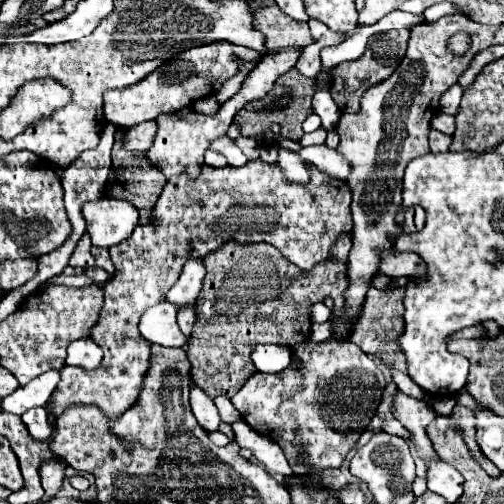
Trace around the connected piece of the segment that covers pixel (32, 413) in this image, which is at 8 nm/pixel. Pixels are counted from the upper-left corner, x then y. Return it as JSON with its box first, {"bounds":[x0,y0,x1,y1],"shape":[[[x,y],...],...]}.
{"bounds":[21,408,51,442],"shape":[[[33,408],[29,412],[25,412],[21,416],[23,424],[27,426],[29,434],[39,442],[39,440],[47,440],[51,436],[51,424],[47,418],[47,410],[45,408]]]}

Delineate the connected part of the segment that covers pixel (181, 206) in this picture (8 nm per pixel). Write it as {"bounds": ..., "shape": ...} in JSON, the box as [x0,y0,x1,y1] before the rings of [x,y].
{"bounds":[45,160,351,418],"shape":[[[261,160],[247,162],[241,168],[203,166],[197,180],[189,180],[187,174],[169,178],[153,208],[155,222],[137,226],[125,242],[109,248],[117,272],[105,284],[101,318],[91,332],[91,340],[105,350],[101,366],[91,372],[65,366],[45,408],[59,416],[69,404],[95,404],[109,418],[121,416],[137,402],[149,370],[151,344],[139,336],[139,318],[147,308],[163,302],[165,292],[179,280],[187,258],[205,258],[229,240],[243,244],[267,242],[295,266],[311,270],[315,264],[331,258],[329,248],[341,234],[351,234],[349,206],[351,190],[347,190],[347,182],[331,178],[317,168],[311,174],[311,182],[303,186],[289,182],[277,166]]]}

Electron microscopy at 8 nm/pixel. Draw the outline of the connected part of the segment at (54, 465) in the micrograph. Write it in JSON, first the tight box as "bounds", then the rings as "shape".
{"bounds":[39,462,65,502],"shape":[[[43,462],[43,466],[39,468],[39,476],[41,476],[41,484],[45,488],[45,496],[43,496],[41,502],[47,502],[61,488],[61,482],[63,482],[63,476],[65,476],[65,464],[61,464],[61,462]]]}

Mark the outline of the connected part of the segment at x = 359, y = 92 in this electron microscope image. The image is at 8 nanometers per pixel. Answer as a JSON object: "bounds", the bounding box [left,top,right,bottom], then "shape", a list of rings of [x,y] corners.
{"bounds":[331,30,409,112],"shape":[[[393,30],[385,34],[375,34],[367,42],[365,54],[355,62],[343,62],[335,68],[335,82],[331,88],[331,96],[335,104],[341,108],[341,112],[359,112],[359,100],[365,94],[367,88],[383,82],[393,74],[393,70],[399,66],[405,54],[405,46],[409,40],[409,30]]]}

